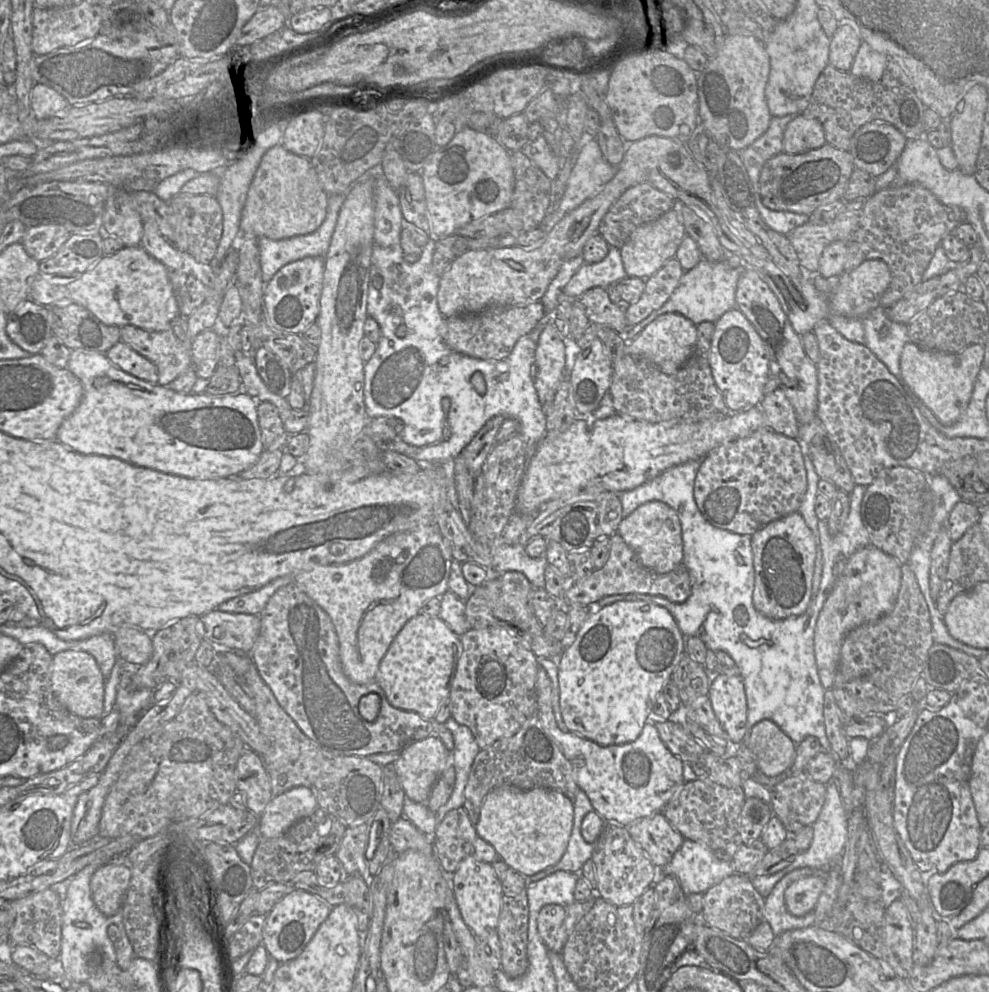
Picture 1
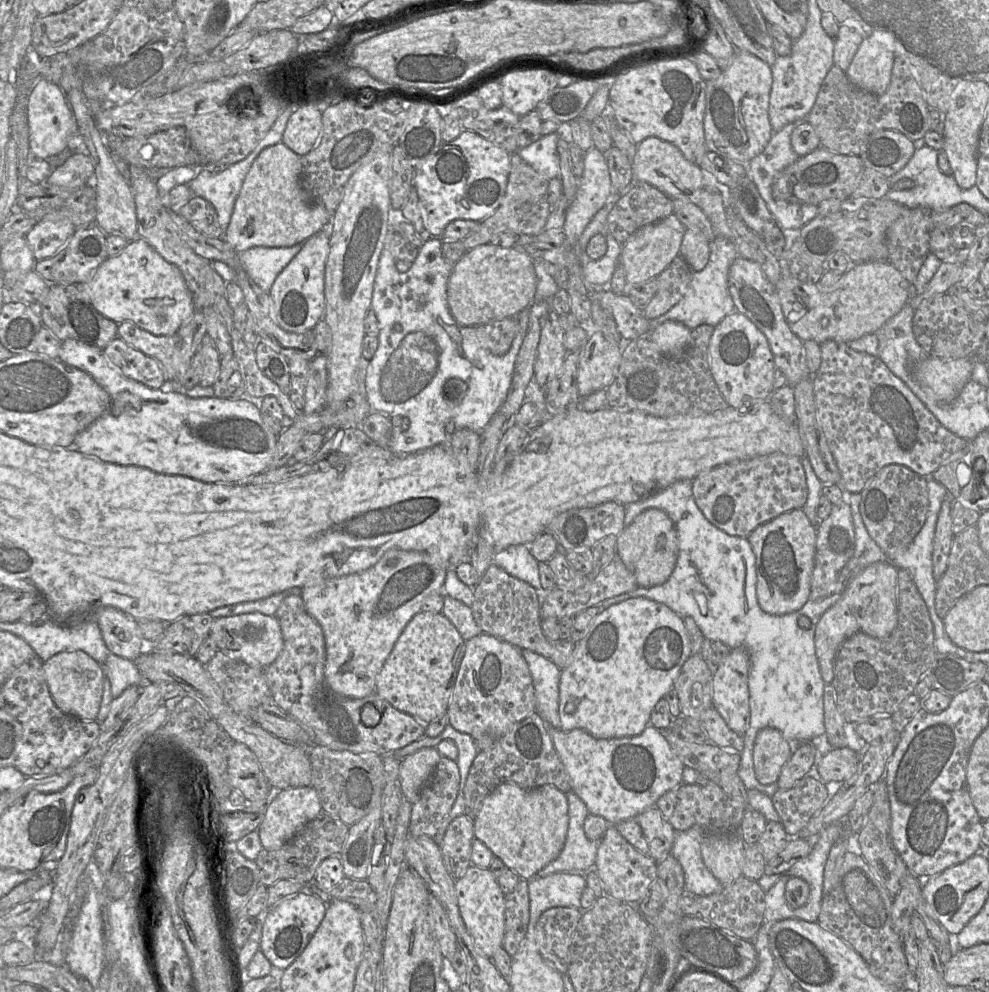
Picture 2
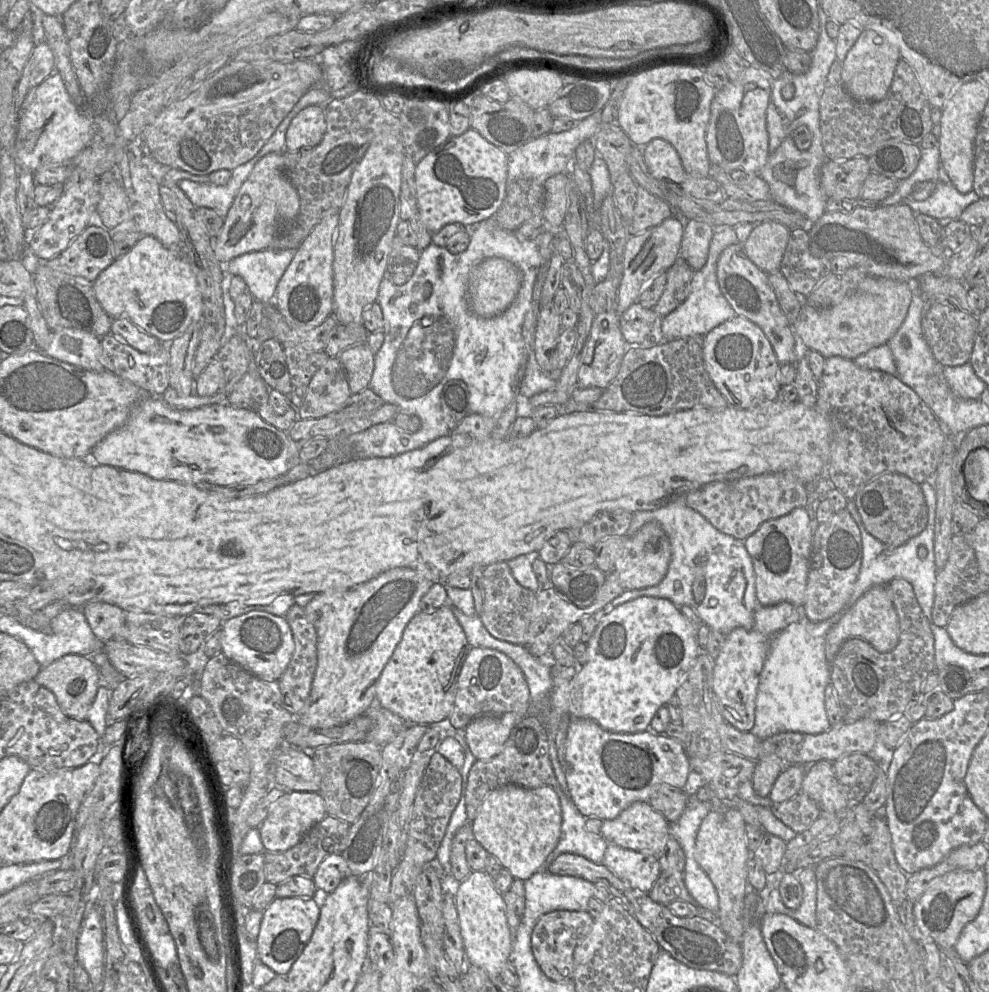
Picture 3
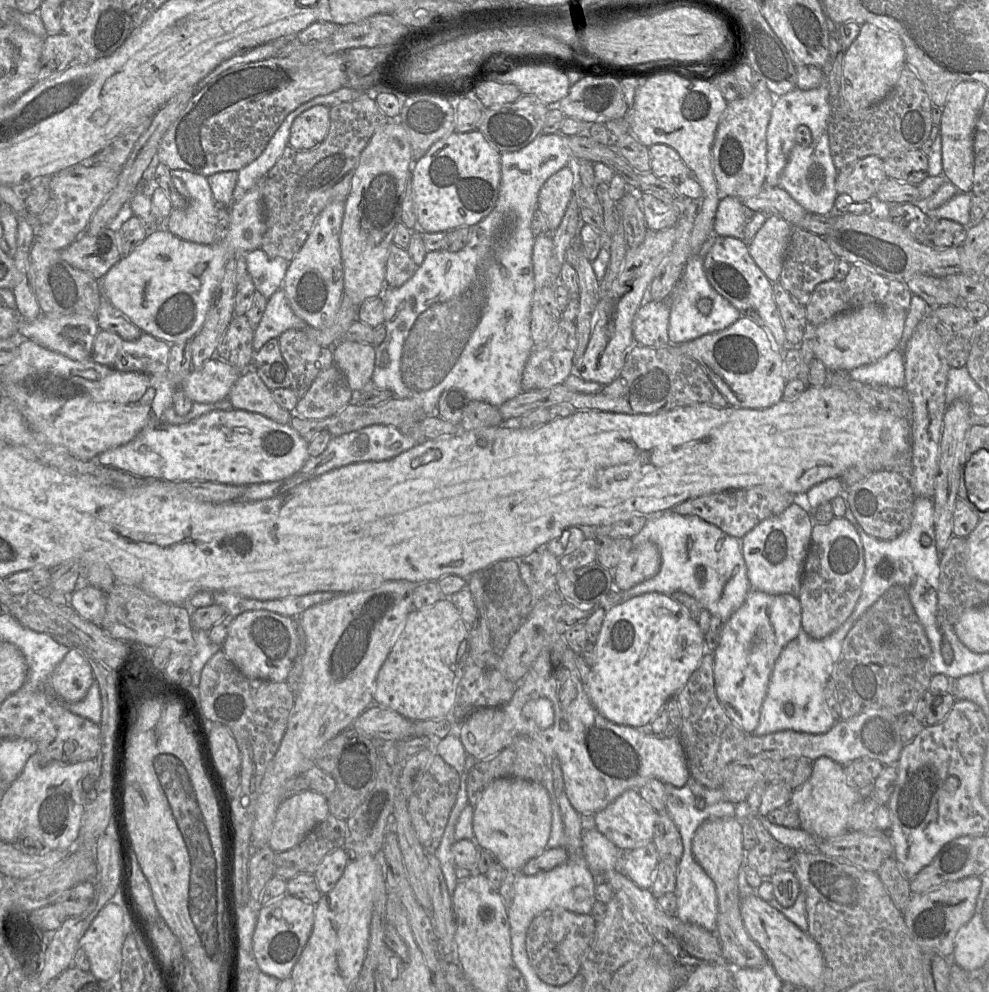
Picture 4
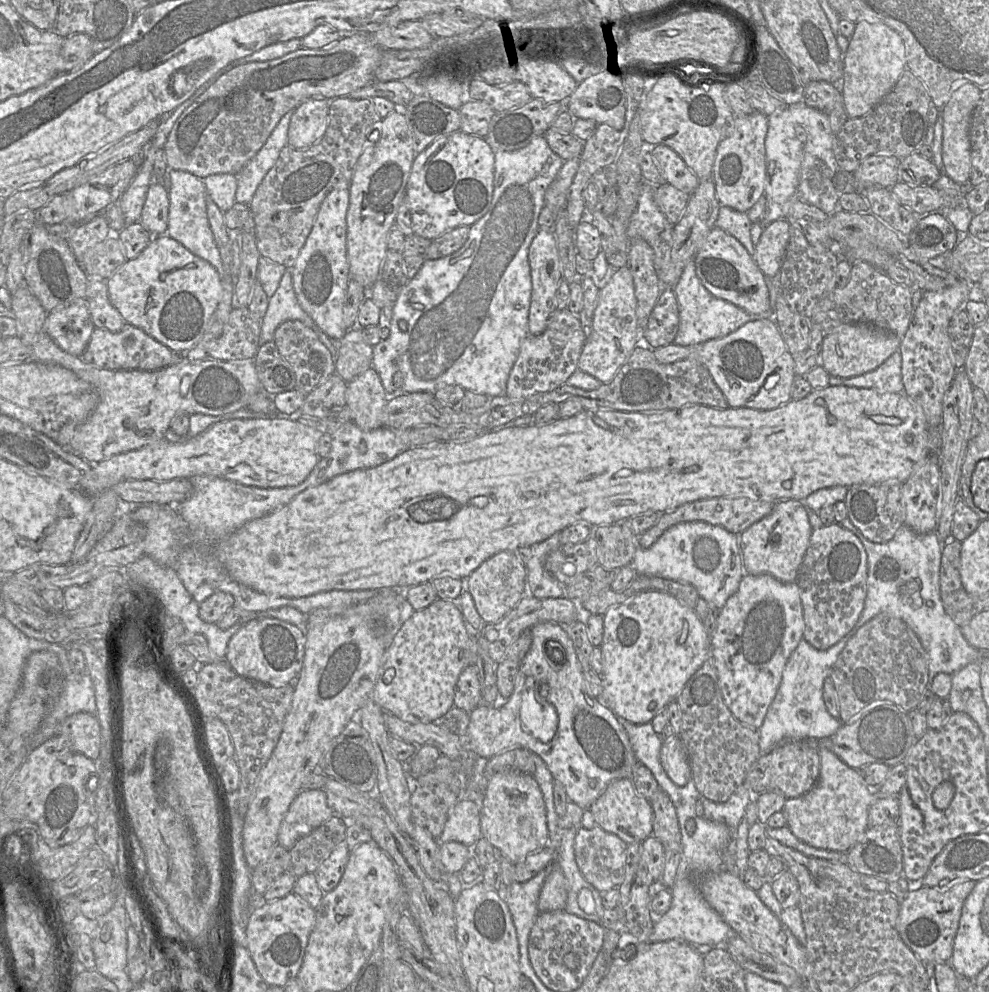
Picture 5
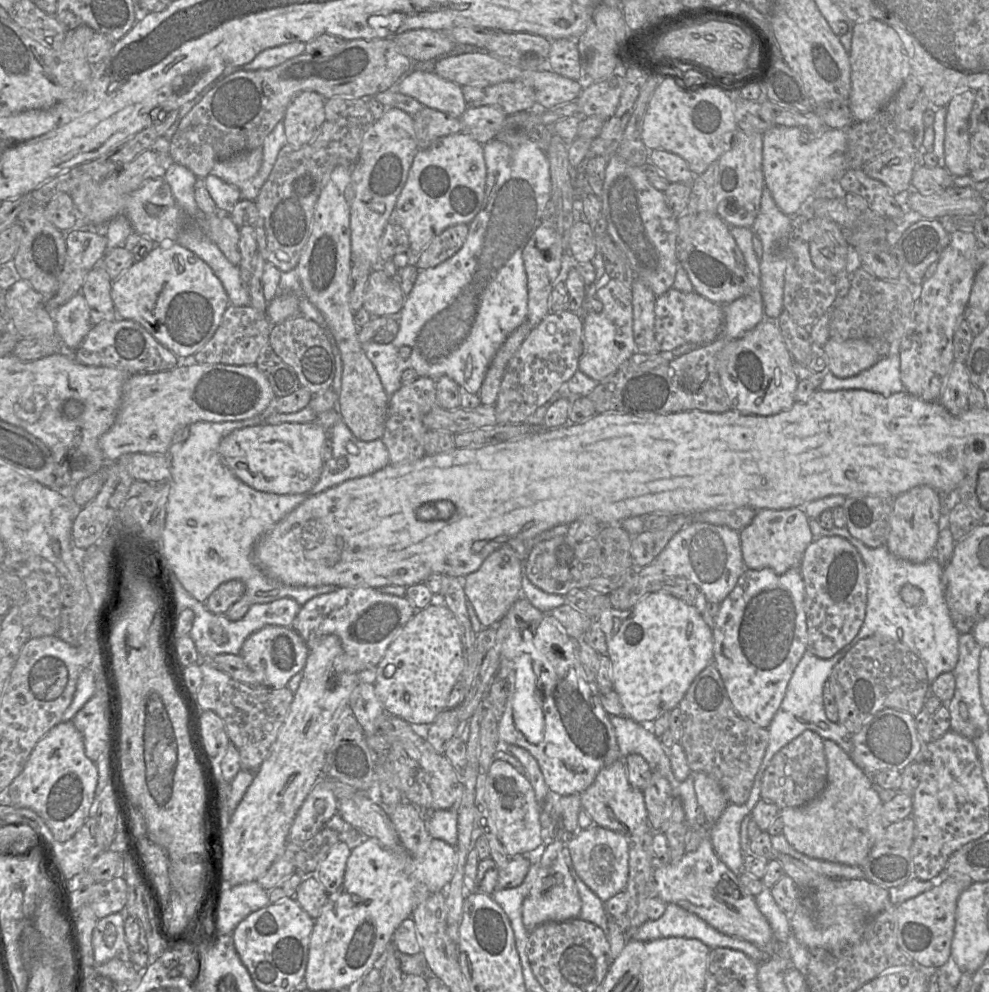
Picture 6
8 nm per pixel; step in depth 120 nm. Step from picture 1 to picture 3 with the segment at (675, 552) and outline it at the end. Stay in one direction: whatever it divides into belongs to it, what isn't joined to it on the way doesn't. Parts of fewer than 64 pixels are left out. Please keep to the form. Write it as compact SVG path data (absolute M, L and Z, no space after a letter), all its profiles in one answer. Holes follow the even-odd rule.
M655 521L644 524L633 536L626 537L623 551L614 572L625 590L643 589L658 585L666 576L672 558L670 539Z

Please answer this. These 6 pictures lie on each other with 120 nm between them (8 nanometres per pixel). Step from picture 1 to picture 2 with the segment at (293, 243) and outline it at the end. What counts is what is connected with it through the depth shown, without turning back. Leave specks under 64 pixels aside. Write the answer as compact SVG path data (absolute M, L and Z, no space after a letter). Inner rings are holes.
M302 244L292 247L253 247L239 255L239 263L248 276L265 292L270 293L278 275L300 252Z

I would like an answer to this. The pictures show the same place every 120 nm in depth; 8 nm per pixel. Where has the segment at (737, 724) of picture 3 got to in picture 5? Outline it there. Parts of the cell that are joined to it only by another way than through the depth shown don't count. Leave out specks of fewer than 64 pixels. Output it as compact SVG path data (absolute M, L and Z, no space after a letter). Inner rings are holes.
M744 574L740 581L737 591L731 597L729 597L725 605L721 608L715 632L711 635L711 656L714 659L714 664L717 669L719 687L721 689L725 704L738 721L755 729L759 729L762 726L768 708L772 703L779 688L779 685L781 683L785 665L793 651L798 646L799 642L803 639L803 637L804 637L804 618L802 602L800 598L800 589L797 582L795 581L785 583L769 574L760 575Z

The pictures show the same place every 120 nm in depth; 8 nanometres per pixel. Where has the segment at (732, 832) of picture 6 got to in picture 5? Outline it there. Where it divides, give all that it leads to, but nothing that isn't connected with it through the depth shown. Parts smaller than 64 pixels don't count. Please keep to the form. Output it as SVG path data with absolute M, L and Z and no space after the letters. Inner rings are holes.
M739 786L730 798L724 803L713 802L699 795L699 801L704 807L704 818L725 823L732 832L735 832L741 820L745 817L747 805L756 801L758 795L752 795L745 786Z

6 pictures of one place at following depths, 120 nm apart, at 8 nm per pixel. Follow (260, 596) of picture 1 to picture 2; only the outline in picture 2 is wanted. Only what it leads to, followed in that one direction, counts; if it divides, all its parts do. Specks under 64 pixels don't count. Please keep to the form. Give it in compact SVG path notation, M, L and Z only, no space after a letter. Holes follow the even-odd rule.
M293 587L280 593L256 601L242 602L234 605L226 605L211 611L209 614L214 618L228 617L251 612L260 612L274 616L282 601L290 595L302 594L302 588Z

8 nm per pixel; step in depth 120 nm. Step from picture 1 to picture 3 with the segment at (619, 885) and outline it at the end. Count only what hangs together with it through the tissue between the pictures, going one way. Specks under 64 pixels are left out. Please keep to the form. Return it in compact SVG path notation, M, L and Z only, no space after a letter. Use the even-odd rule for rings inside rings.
M608 843L603 864L635 891L648 894L661 868L658 857Z

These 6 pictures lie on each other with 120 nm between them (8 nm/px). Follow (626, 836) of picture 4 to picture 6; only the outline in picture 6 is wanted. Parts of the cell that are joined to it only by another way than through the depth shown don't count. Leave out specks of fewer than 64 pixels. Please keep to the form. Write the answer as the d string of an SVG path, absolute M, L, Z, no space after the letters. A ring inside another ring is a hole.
M622 758L600 770L594 782L580 794L580 799L582 808L598 826L629 837L638 828L646 828L648 825L643 792L629 783Z

